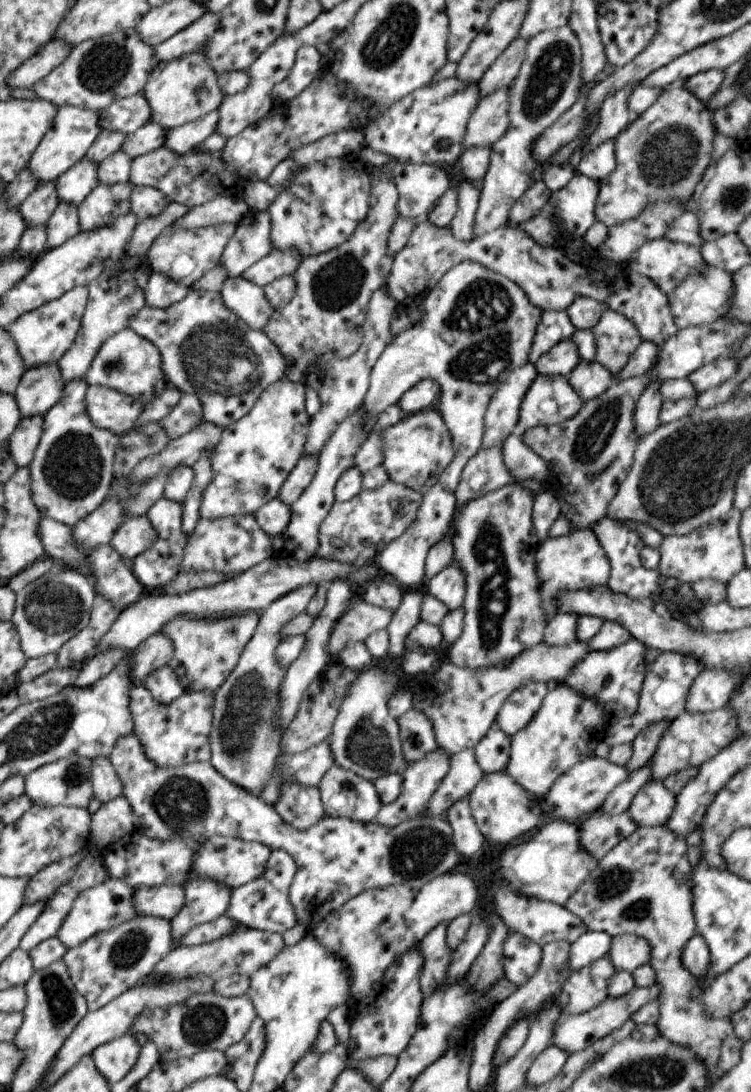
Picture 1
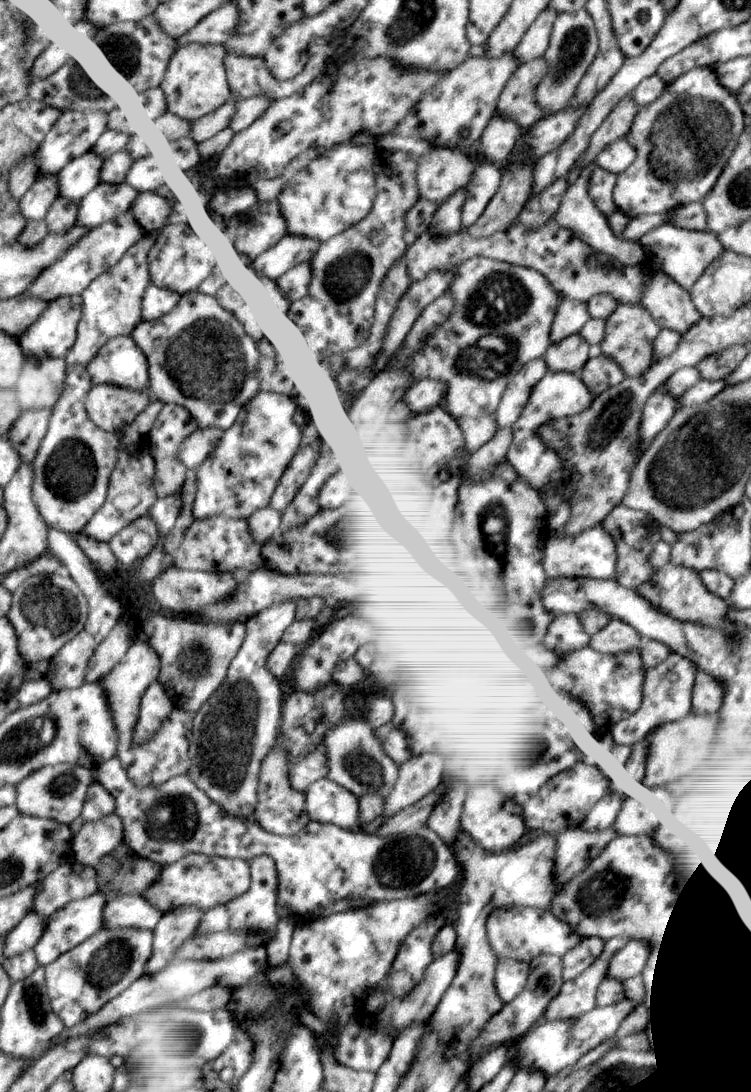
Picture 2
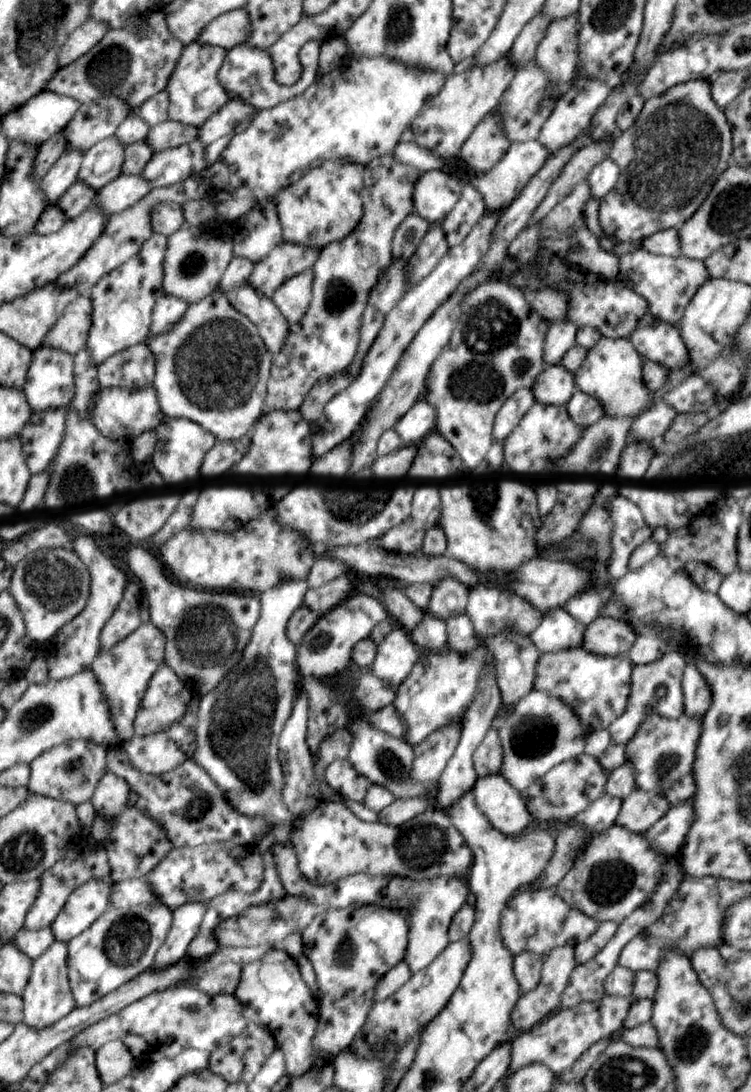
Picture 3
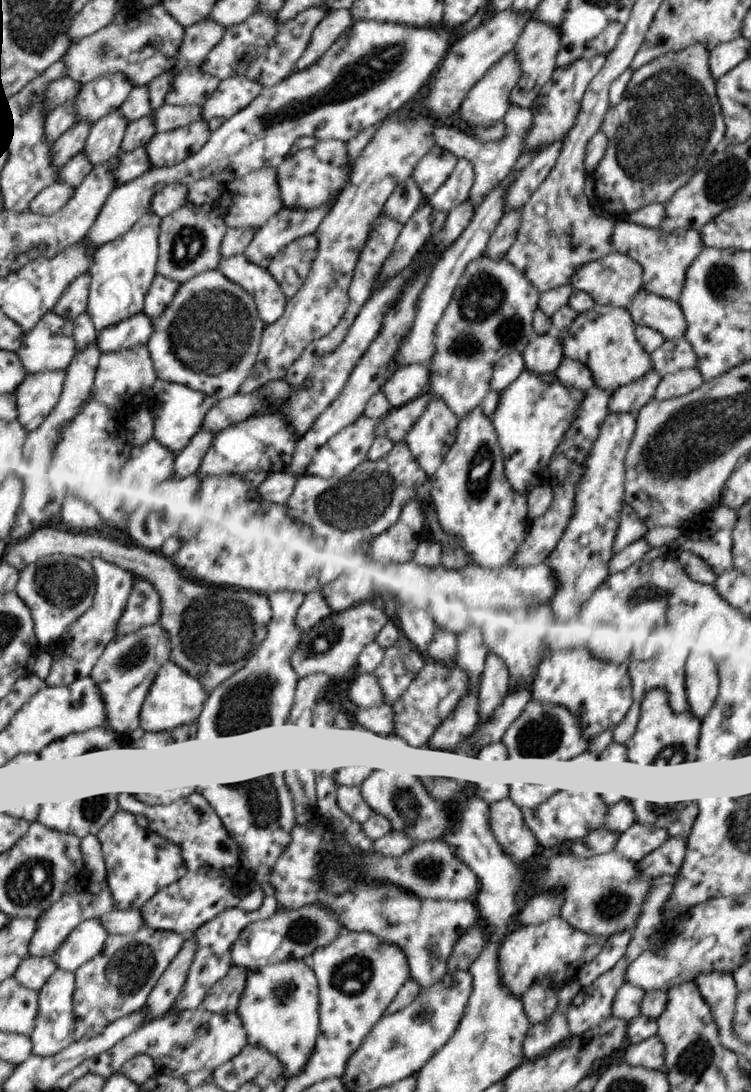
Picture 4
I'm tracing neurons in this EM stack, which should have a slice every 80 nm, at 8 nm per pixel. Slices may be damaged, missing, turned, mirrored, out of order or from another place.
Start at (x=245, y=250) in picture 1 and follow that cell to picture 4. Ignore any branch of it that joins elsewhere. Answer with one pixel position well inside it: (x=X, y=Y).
(x=252, y=199)

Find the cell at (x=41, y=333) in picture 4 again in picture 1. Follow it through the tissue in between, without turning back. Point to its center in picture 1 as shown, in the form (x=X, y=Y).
(x=42, y=386)

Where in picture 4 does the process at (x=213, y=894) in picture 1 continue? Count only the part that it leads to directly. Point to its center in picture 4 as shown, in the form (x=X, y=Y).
(x=165, y=993)

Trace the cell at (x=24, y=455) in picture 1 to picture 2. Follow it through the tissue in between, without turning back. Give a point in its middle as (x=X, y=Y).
(x=28, y=432)

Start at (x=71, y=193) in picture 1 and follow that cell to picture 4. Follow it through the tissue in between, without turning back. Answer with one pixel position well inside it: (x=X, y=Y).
(x=103, y=142)

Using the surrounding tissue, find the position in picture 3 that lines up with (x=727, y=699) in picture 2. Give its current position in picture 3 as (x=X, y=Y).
(x=721, y=694)

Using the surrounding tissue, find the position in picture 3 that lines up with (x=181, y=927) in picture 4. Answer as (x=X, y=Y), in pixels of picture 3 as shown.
(x=175, y=903)

